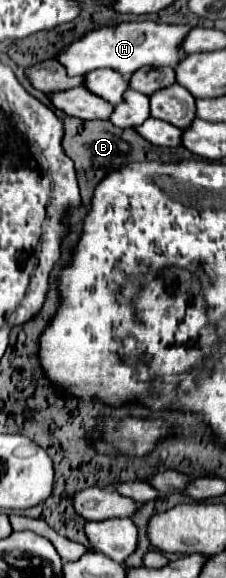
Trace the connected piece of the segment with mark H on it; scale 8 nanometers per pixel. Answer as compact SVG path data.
M128 21L114 27L100 27L94 31L88 31L80 39L66 45L56 59L66 67L68 75L86 75L94 69L114 69L124 79L130 79L130 75L138 67L162 67L170 65L174 67L180 57L180 43L188 35L190 25L166 25L166 23L154 23L154 21Z

